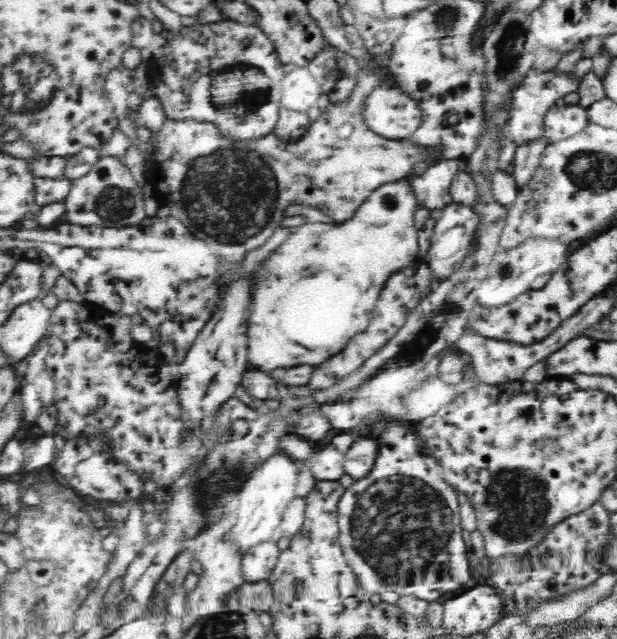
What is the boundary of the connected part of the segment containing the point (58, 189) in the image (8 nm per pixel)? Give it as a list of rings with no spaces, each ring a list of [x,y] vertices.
[[[53,170],[36,175],[34,184],[31,185],[33,206],[44,208],[65,202],[71,185],[71,179],[58,176]]]

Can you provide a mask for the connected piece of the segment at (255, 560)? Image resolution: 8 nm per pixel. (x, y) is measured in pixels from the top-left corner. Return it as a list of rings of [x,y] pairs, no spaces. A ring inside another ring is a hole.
[[[262,542],[258,545],[257,555],[250,556],[240,568],[243,582],[257,583],[268,580],[278,560],[273,553],[275,547],[273,542]]]

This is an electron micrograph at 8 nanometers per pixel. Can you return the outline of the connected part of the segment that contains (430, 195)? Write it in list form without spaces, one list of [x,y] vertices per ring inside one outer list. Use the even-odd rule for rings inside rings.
[[[456,160],[441,162],[426,173],[426,178],[414,178],[412,180],[413,188],[418,189],[420,197],[424,197],[429,213],[437,213],[447,205],[454,203],[451,196],[451,184],[454,174],[458,172],[454,162]],[[446,166],[452,168],[454,172],[446,170]]]

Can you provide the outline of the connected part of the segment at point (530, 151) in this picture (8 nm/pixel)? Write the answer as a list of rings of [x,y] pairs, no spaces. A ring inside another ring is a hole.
[[[541,137],[534,143],[517,149],[510,172],[514,172],[514,174],[511,175],[513,179],[516,180],[515,183],[518,188],[521,189],[522,186],[526,186],[532,176],[535,175],[534,172],[536,172],[540,166],[547,147],[548,145]]]

